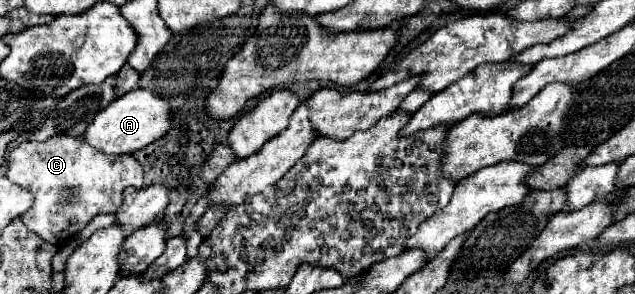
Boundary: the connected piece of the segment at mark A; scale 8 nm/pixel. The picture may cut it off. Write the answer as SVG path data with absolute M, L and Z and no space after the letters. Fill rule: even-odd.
M135 89L119 97L119 101L107 105L107 109L99 111L93 119L93 125L87 127L87 133L83 137L87 139L87 143L91 143L93 147L105 153L113 153L113 155L133 153L161 139L171 129L171 121L173 115L165 97L159 97L149 89Z

